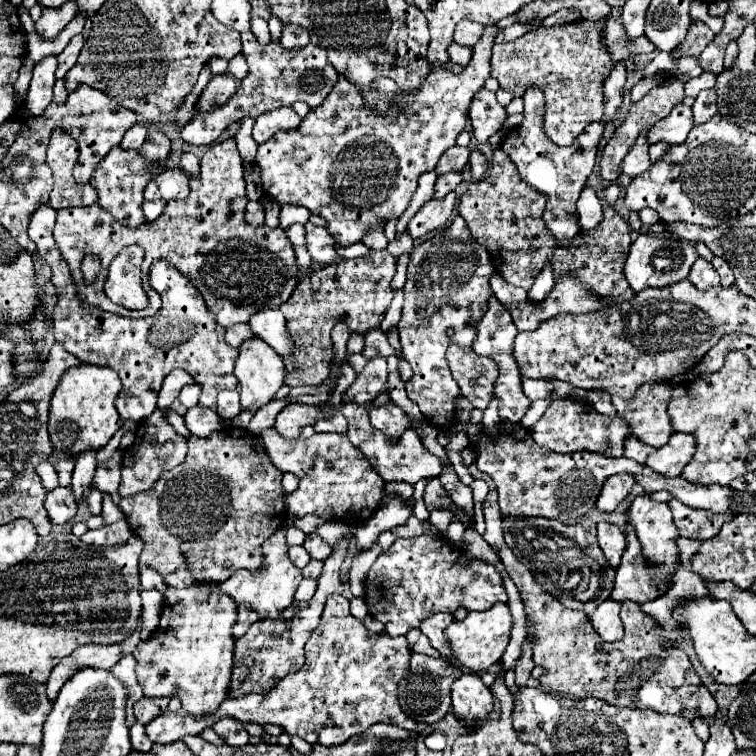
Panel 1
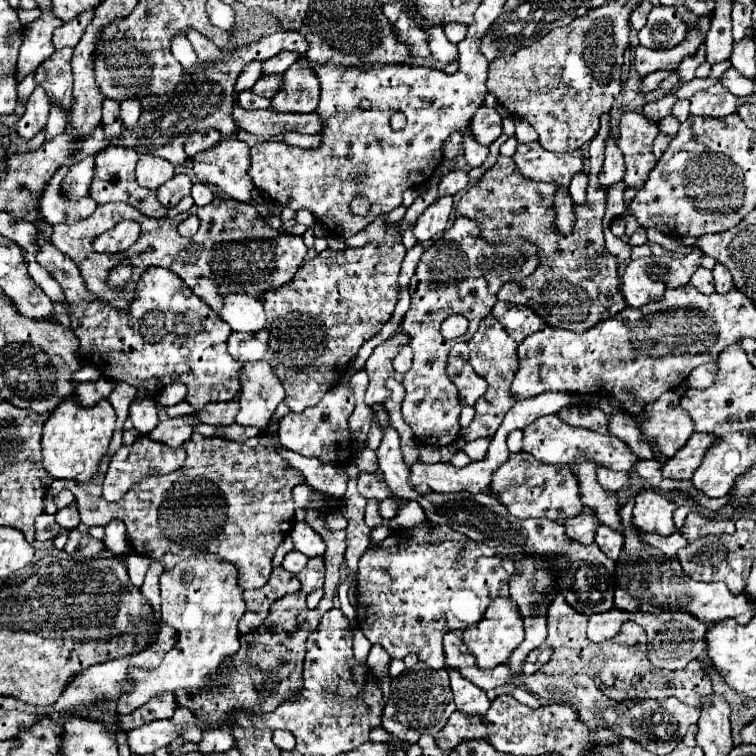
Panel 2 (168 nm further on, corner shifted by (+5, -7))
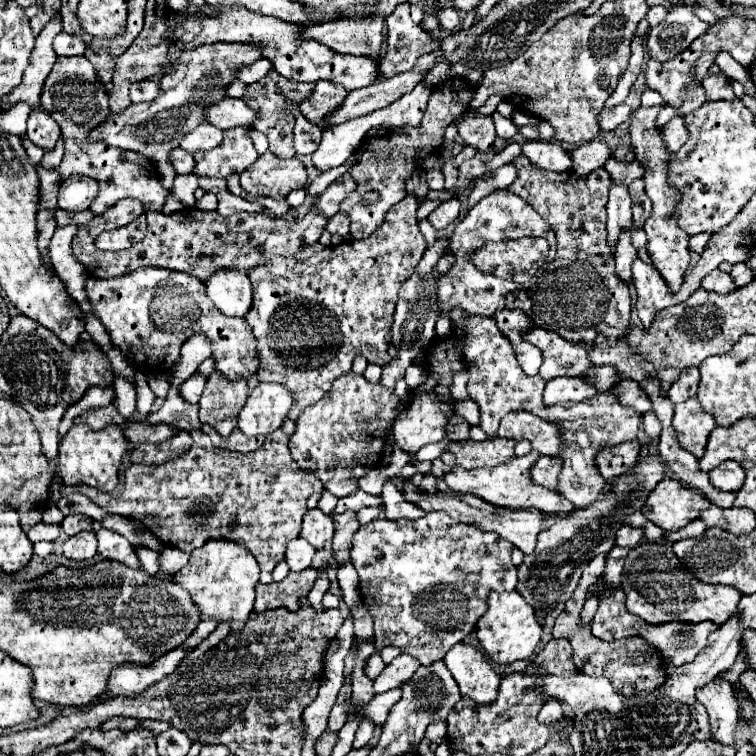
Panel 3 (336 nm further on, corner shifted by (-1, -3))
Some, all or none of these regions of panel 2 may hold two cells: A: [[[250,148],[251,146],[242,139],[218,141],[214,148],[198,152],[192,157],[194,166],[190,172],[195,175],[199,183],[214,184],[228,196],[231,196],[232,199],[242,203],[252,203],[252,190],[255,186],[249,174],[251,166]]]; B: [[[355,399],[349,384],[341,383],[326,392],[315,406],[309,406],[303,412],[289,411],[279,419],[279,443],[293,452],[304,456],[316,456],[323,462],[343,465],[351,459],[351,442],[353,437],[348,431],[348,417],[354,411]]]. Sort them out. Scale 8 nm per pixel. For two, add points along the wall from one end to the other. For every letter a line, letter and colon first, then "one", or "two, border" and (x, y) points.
A: one
B: one

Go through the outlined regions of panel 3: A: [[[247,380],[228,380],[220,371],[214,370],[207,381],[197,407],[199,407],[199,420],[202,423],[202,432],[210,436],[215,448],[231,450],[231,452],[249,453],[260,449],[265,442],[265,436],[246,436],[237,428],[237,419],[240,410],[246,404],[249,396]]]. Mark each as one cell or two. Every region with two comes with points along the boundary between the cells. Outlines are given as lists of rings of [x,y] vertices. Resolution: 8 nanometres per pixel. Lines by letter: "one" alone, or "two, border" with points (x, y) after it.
A: two, border (202, 423), (208, 423), (224, 439), (236, 428)

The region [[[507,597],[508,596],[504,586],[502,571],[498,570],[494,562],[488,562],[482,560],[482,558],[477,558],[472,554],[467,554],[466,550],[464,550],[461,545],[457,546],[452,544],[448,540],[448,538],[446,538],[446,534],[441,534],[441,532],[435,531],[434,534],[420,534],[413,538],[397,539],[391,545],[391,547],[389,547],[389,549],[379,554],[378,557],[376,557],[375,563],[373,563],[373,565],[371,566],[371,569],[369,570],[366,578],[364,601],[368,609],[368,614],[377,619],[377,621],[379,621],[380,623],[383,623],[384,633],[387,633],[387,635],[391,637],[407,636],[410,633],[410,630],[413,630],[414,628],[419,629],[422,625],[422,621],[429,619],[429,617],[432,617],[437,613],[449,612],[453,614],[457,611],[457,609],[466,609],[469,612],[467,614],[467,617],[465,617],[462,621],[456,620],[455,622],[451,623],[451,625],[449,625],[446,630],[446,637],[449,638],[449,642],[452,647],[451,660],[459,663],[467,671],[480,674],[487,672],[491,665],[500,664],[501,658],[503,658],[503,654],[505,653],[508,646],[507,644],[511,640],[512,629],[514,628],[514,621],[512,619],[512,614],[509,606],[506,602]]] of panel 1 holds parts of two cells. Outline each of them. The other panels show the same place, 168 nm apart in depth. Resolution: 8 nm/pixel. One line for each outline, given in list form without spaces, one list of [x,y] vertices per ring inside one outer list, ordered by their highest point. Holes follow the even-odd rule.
[[[420,534],[413,538],[397,539],[389,549],[376,557],[366,578],[364,601],[368,614],[384,625],[384,633],[391,637],[407,636],[410,630],[420,628],[422,621],[437,613],[455,613],[457,609],[468,612],[486,611],[497,602],[506,602],[506,589],[502,571],[494,562],[467,554],[462,546],[452,544],[446,534]]]
[[[497,602],[486,611],[469,612],[462,621],[456,620],[446,630],[452,647],[451,660],[473,673],[487,672],[491,665],[500,664],[513,628],[514,621],[507,602]]]

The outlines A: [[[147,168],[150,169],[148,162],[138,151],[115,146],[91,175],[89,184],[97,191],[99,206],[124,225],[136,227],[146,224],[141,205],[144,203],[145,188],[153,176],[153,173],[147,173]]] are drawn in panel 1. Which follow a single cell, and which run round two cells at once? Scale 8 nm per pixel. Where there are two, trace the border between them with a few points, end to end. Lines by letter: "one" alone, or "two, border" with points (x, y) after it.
A: one

